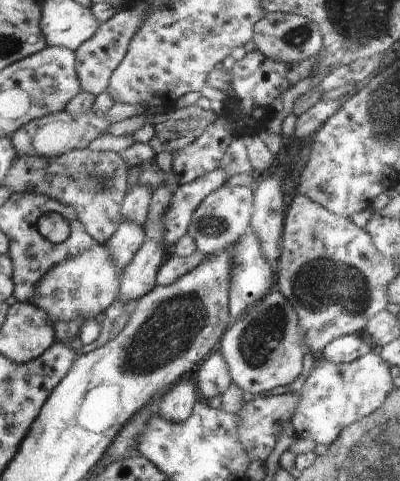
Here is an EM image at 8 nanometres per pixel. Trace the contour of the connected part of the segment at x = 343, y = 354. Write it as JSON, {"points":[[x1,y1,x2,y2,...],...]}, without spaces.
{"points":[[360,333,339,336,331,343,328,343,321,351,321,354,331,363,346,364,374,350,366,342,365,335]]}

